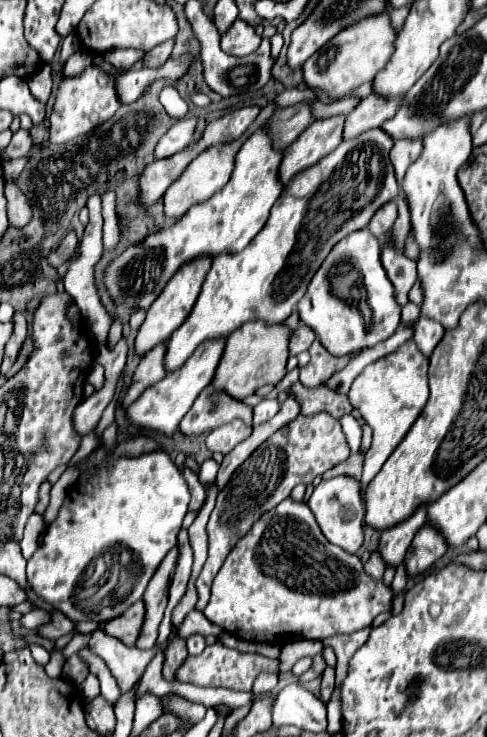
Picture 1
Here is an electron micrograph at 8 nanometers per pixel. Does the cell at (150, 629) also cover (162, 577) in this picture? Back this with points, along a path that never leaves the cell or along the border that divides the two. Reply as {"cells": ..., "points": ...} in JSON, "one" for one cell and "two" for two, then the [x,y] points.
{"cells":"one","points":[[153,614]]}

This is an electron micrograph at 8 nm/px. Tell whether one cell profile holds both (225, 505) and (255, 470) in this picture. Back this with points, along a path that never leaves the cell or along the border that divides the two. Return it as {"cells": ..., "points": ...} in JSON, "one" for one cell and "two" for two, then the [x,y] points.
{"cells":"one","points":[[241,490]]}

